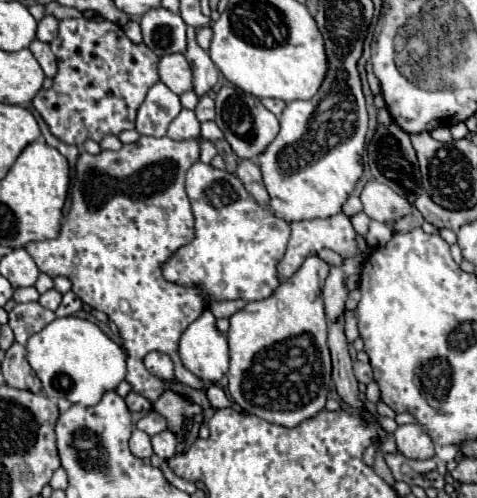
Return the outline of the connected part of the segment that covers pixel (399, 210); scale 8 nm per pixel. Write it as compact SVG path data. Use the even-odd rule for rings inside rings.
M373 178L363 186L361 202L369 218L385 224L411 212L411 204L405 198L399 198L399 194L395 194L387 184L381 184Z

